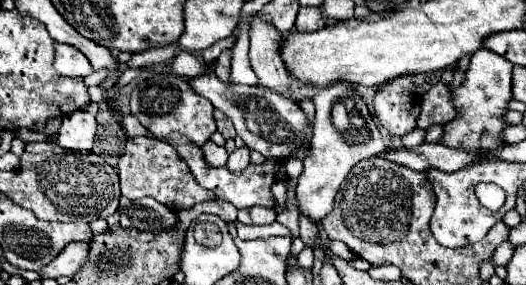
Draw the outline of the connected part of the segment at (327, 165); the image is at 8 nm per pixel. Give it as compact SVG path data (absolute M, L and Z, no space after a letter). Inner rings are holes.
M331 85L321 89L315 97L313 103L317 107L317 115L315 115L315 127L313 127L313 137L311 137L311 145L309 151L303 159L303 173L299 175L299 183L297 183L297 203L301 213L305 213L315 225L321 223L321 219L325 215L329 215L333 211L333 203L335 203L335 195L343 183L343 179L349 175L349 171L363 159L373 157L373 155L381 155L387 151L381 133L377 129L377 125L373 123L367 105L363 103L363 99L353 93L353 89L349 85ZM337 101L343 101L349 113L349 129L347 131L337 131L331 123L331 109Z

